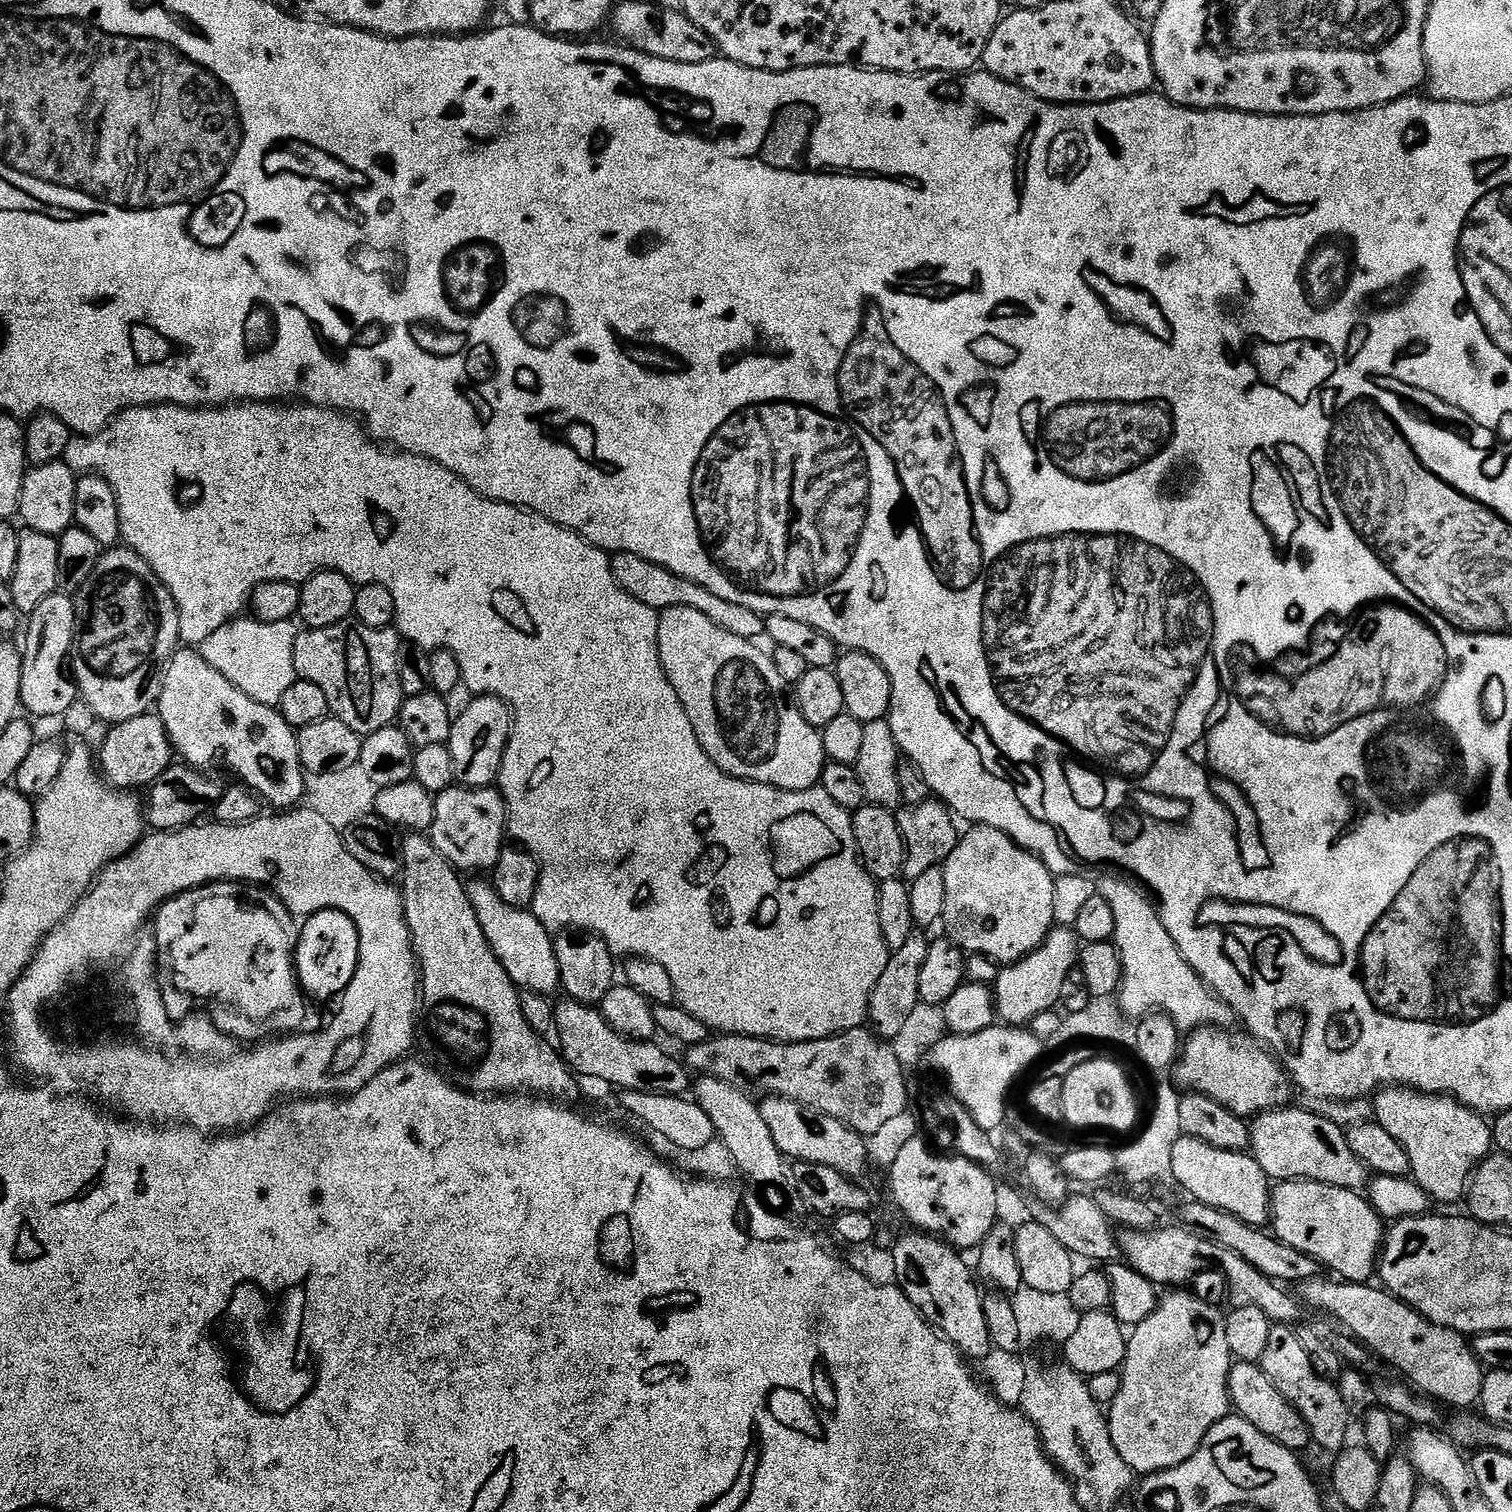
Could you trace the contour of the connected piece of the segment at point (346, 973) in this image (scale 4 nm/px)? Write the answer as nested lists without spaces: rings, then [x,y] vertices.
[[[322,910],[312,914],[311,918],[299,921],[296,933],[296,986],[304,988],[304,998],[326,998],[348,982],[352,966],[340,968],[340,944],[356,946],[359,942],[350,918],[341,916],[339,912]]]

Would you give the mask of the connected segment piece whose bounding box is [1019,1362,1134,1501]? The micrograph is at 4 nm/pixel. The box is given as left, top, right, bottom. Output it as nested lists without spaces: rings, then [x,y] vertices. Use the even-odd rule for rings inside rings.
[[[1057,1362],[1037,1372],[1029,1371],[1019,1407],[1035,1428],[1045,1455],[1069,1481],[1085,1484],[1102,1499],[1112,1501],[1131,1486],[1134,1474],[1122,1462],[1122,1454],[1114,1450],[1105,1413],[1090,1394],[1085,1377],[1073,1368]]]

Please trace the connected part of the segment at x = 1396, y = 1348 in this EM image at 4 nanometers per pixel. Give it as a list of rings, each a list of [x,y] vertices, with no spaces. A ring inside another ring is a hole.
[[[1336,1278],[1320,1279],[1301,1281],[1299,1299],[1305,1305],[1333,1312],[1365,1348],[1393,1364],[1413,1389],[1441,1405],[1453,1404],[1456,1408],[1468,1408],[1479,1401],[1486,1372],[1461,1333],[1430,1322],[1383,1287],[1371,1288],[1373,1285],[1368,1282],[1350,1284]]]

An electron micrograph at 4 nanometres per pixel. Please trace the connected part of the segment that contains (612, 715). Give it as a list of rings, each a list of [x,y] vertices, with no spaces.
[[[236,402],[236,403],[233,403],[233,404],[232,404],[232,405],[231,405],[231,406],[221,406],[221,407],[219,407],[219,408],[179,408],[179,406],[178,406],[178,405],[176,405],[176,404],[154,404],[154,405],[151,405],[151,406],[149,406],[149,407],[146,407],[146,408],[128,408],[128,409],[126,409],[126,411],[124,411],[124,412],[122,412],[122,413],[120,413],[120,415],[119,415],[119,416],[117,416],[117,417],[116,417],[116,419],[115,419],[115,420],[113,420],[113,421],[112,421],[112,423],[111,423],[111,424],[109,424],[109,425],[108,425],[108,427],[106,427],[106,428],[103,428],[103,430],[102,430],[102,431],[101,431],[101,432],[97,432],[97,433],[96,433],[96,435],[94,435],[94,436],[76,436],[76,437],[75,437],[75,438],[73,438],[73,440],[72,440],[72,441],[71,441],[71,442],[70,442],[70,446],[66,446],[66,454],[65,454],[65,455],[64,455],[64,458],[63,458],[63,461],[64,461],[64,463],[66,463],[66,464],[68,464],[68,465],[70,465],[70,466],[71,466],[71,467],[72,467],[72,470],[73,470],[73,472],[75,472],[75,473],[77,473],[77,474],[91,474],[91,475],[94,475],[94,476],[100,476],[100,477],[102,477],[102,478],[103,478],[103,480],[105,480],[105,481],[106,481],[106,482],[110,482],[110,486],[111,486],[111,487],[112,487],[112,489],[113,489],[113,490],[114,490],[114,498],[115,498],[115,499],[116,499],[116,505],[117,505],[117,506],[118,506],[118,514],[119,514],[119,515],[120,515],[120,534],[121,534],[121,537],[122,537],[122,540],[123,540],[123,543],[124,543],[124,544],[125,544],[125,545],[127,545],[127,547],[129,547],[129,548],[131,548],[131,549],[132,549],[132,551],[133,551],[133,552],[137,552],[137,553],[138,553],[138,555],[139,555],[139,556],[141,556],[141,558],[142,558],[142,559],[144,559],[144,560],[145,560],[145,562],[147,562],[147,564],[149,564],[149,566],[150,566],[150,567],[152,567],[152,569],[153,569],[153,570],[154,570],[154,574],[155,574],[155,575],[156,575],[156,576],[157,576],[157,578],[159,578],[159,579],[160,579],[160,580],[161,580],[161,582],[162,582],[162,583],[163,583],[163,584],[164,584],[164,585],[165,585],[165,586],[166,586],[166,590],[170,590],[170,594],[171,594],[171,595],[172,595],[172,597],[173,597],[173,598],[174,598],[174,602],[175,602],[175,603],[176,603],[176,609],[177,609],[177,610],[178,610],[178,622],[179,622],[179,623],[180,623],[180,639],[181,639],[181,641],[183,641],[183,643],[184,643],[184,644],[185,644],[185,645],[188,645],[188,646],[199,646],[199,645],[201,645],[201,644],[204,644],[204,643],[205,643],[205,642],[206,642],[206,638],[210,638],[210,634],[214,634],[214,630],[218,630],[218,629],[219,629],[219,628],[220,628],[220,627],[221,627],[221,626],[222,626],[222,625],[223,625],[223,624],[229,624],[229,622],[231,622],[231,621],[232,621],[232,620],[234,620],[234,619],[237,619],[237,617],[239,617],[239,616],[240,616],[240,615],[241,615],[241,613],[243,613],[243,612],[240,612],[240,611],[242,611],[242,610],[243,610],[243,608],[244,608],[244,611],[245,611],[245,609],[247,609],[247,608],[248,608],[248,607],[249,607],[249,604],[250,604],[250,597],[251,597],[251,595],[252,595],[252,591],[253,591],[253,590],[254,590],[254,589],[256,589],[256,588],[257,588],[257,587],[258,587],[258,586],[262,586],[262,585],[263,585],[263,584],[265,584],[265,583],[266,583],[266,582],[290,582],[290,583],[291,583],[291,584],[298,584],[298,585],[301,585],[301,584],[303,584],[303,583],[304,583],[304,581],[306,581],[306,580],[308,580],[308,579],[309,579],[309,578],[310,578],[310,577],[311,577],[311,576],[313,576],[313,574],[315,574],[315,572],[323,572],[323,571],[325,571],[325,572],[340,572],[340,573],[342,573],[342,575],[343,575],[343,576],[345,576],[345,577],[346,577],[346,578],[350,578],[350,579],[351,579],[351,580],[352,580],[352,583],[353,583],[353,584],[355,584],[355,585],[357,585],[357,586],[359,586],[359,585],[362,585],[362,584],[381,584],[381,585],[382,585],[382,586],[386,586],[386,590],[390,590],[390,595],[391,595],[391,596],[393,596],[393,597],[394,597],[394,606],[395,606],[395,607],[396,607],[396,623],[395,623],[395,625],[394,625],[394,627],[395,627],[395,629],[396,629],[396,631],[397,631],[397,632],[399,632],[399,633],[400,633],[400,635],[401,635],[401,637],[403,637],[403,639],[404,639],[404,640],[405,640],[405,641],[407,641],[407,643],[410,643],[410,644],[417,644],[417,645],[418,645],[418,647],[420,647],[420,648],[423,648],[423,649],[424,649],[424,651],[425,651],[425,652],[427,652],[427,653],[429,653],[429,654],[431,654],[431,653],[433,653],[433,652],[435,652],[435,651],[437,651],[437,650],[447,650],[447,651],[449,651],[449,652],[452,652],[452,653],[453,653],[453,654],[454,654],[454,658],[458,658],[458,666],[459,666],[459,667],[460,667],[460,678],[461,678],[461,681],[462,681],[462,684],[463,684],[463,687],[464,687],[464,688],[465,688],[465,689],[466,689],[466,688],[467,688],[467,687],[468,687],[468,688],[469,688],[469,690],[470,690],[470,691],[472,691],[472,694],[483,694],[483,695],[485,695],[485,696],[498,696],[498,697],[500,697],[500,699],[501,699],[501,700],[503,700],[503,701],[504,701],[504,703],[505,703],[505,704],[507,704],[507,706],[508,706],[508,709],[510,709],[510,710],[511,710],[511,711],[512,711],[512,733],[511,733],[511,734],[510,734],[510,738],[509,738],[509,739],[508,739],[508,745],[507,745],[507,746],[506,746],[506,750],[505,750],[505,751],[504,751],[504,757],[503,757],[503,758],[502,758],[502,766],[501,766],[501,767],[500,767],[500,779],[499,779],[499,781],[498,781],[498,790],[499,790],[499,792],[500,792],[500,793],[501,793],[501,794],[502,794],[502,795],[504,795],[504,805],[505,805],[505,806],[506,806],[506,810],[507,810],[507,811],[508,811],[508,830],[507,830],[507,835],[508,835],[508,836],[509,836],[509,837],[511,837],[511,839],[512,839],[512,836],[513,836],[513,838],[514,838],[514,839],[516,839],[516,840],[521,840],[521,842],[520,842],[520,841],[516,841],[516,842],[519,842],[519,843],[520,843],[520,844],[521,844],[521,845],[523,845],[523,847],[524,847],[524,848],[525,848],[525,849],[526,849],[526,851],[527,851],[527,852],[528,852],[528,853],[530,853],[530,854],[531,854],[531,855],[532,855],[532,856],[535,856],[535,857],[536,857],[536,864],[537,864],[537,866],[538,866],[538,867],[539,867],[539,868],[540,868],[540,873],[539,873],[539,874],[538,874],[538,884],[537,884],[537,886],[536,886],[536,894],[537,894],[537,897],[540,897],[540,898],[542,898],[542,900],[543,900],[543,896],[544,896],[544,912],[543,912],[543,911],[542,911],[542,919],[543,919],[543,922],[544,922],[544,927],[545,927],[545,928],[547,928],[547,929],[548,929],[548,931],[549,931],[549,932],[551,932],[551,933],[553,933],[553,934],[559,934],[559,933],[561,933],[561,932],[563,932],[563,931],[565,931],[565,930],[583,930],[583,931],[586,931],[586,932],[591,932],[591,933],[592,933],[592,935],[594,935],[594,936],[600,936],[600,937],[601,937],[601,938],[602,938],[602,939],[603,939],[603,940],[604,940],[604,941],[605,941],[605,942],[606,942],[606,946],[607,946],[607,947],[608,947],[608,948],[609,948],[609,949],[610,949],[610,951],[611,951],[611,952],[613,952],[613,954],[615,954],[615,955],[616,955],[616,956],[617,956],[617,957],[620,957],[620,958],[627,958],[627,957],[629,957],[629,956],[645,956],[645,958],[647,958],[647,960],[653,960],[653,961],[654,961],[654,962],[658,962],[658,966],[662,966],[662,970],[666,970],[666,974],[670,974],[670,982],[674,982],[674,990],[675,990],[675,991],[676,991],[676,1000],[677,1000],[677,1001],[678,1001],[678,1003],[679,1003],[679,1005],[680,1005],[680,1007],[681,1007],[681,1008],[685,1008],[685,1009],[686,1009],[686,1010],[687,1010],[687,1012],[689,1012],[689,1013],[690,1013],[690,1014],[694,1014],[694,1018],[698,1018],[698,1022],[702,1022],[702,1023],[703,1023],[703,1024],[704,1024],[704,1025],[705,1025],[705,1026],[707,1026],[707,1028],[709,1028],[709,1029],[710,1029],[710,1030],[711,1030],[711,1031],[712,1031],[712,1032],[713,1032],[713,1033],[716,1033],[716,1034],[723,1034],[723,1035],[726,1035],[726,1036],[749,1036],[749,1037],[750,1037],[750,1038],[758,1038],[758,1039],[759,1039],[759,1040],[774,1040],[774,1041],[776,1041],[776,1043],[778,1043],[778,1044],[801,1044],[801,1043],[802,1043],[802,1042],[810,1042],[810,1041],[811,1041],[811,1040],[825,1040],[825,1039],[826,1039],[826,1038],[830,1038],[830,1037],[831,1037],[831,1036],[839,1036],[839,1035],[840,1035],[840,1033],[841,1033],[841,1032],[849,1032],[849,1031],[850,1031],[850,1030],[854,1030],[854,1029],[855,1029],[855,1028],[862,1028],[862,1027],[865,1027],[865,1024],[866,1024],[866,1021],[867,1021],[867,1018],[868,1018],[868,1003],[869,1003],[869,1002],[870,1002],[870,994],[871,994],[871,993],[872,993],[872,991],[873,991],[873,990],[874,990],[874,986],[875,986],[875,984],[877,984],[877,982],[878,982],[878,978],[882,978],[882,970],[886,970],[886,966],[887,966],[887,965],[888,965],[888,958],[889,958],[889,955],[890,955],[890,949],[889,949],[889,947],[888,947],[888,944],[887,944],[887,942],[885,942],[885,941],[884,941],[884,939],[883,939],[883,938],[882,938],[882,926],[878,926],[878,894],[877,894],[877,893],[876,893],[876,889],[877,889],[877,887],[878,887],[878,884],[877,884],[877,881],[875,881],[875,880],[873,880],[873,878],[872,878],[872,876],[871,876],[871,875],[870,875],[870,874],[869,874],[869,873],[868,873],[868,872],[867,872],[867,870],[866,870],[866,869],[864,869],[864,867],[862,867],[862,866],[861,866],[861,864],[860,864],[860,857],[859,857],[859,856],[857,856],[857,854],[856,854],[856,843],[855,843],[855,842],[854,842],[854,830],[853,830],[853,829],[852,829],[852,812],[851,812],[851,811],[849,811],[849,809],[847,809],[847,808],[843,808],[843,807],[842,807],[842,806],[838,806],[838,802],[834,802],[834,798],[830,798],[830,794],[826,794],[826,793],[825,793],[825,792],[824,792],[824,791],[822,791],[822,790],[817,790],[817,789],[816,789],[816,788],[811,788],[811,789],[810,789],[810,790],[798,790],[798,791],[797,791],[797,792],[791,792],[791,791],[790,791],[790,790],[778,790],[778,789],[777,789],[777,788],[775,788],[775,787],[774,787],[774,786],[766,786],[766,785],[765,785],[765,784],[755,784],[755,783],[754,783],[754,782],[750,782],[750,781],[749,781],[749,780],[740,780],[740,779],[738,779],[738,778],[737,778],[737,777],[736,777],[736,776],[727,776],[727,775],[726,775],[726,774],[725,774],[725,772],[723,772],[723,771],[722,771],[722,770],[721,770],[721,769],[720,769],[720,768],[719,768],[719,766],[717,766],[717,764],[716,764],[716,763],[715,763],[715,762],[714,762],[714,761],[713,761],[713,760],[711,760],[711,758],[710,758],[710,757],[709,757],[709,756],[707,756],[707,754],[706,754],[706,753],[704,753],[704,751],[703,751],[703,750],[702,750],[702,746],[701,746],[701,745],[700,745],[700,743],[699,743],[699,742],[698,742],[698,738],[697,738],[697,737],[696,737],[696,735],[695,735],[695,734],[694,734],[694,726],[690,726],[690,718],[686,718],[686,710],[685,710],[685,709],[684,709],[684,707],[683,707],[683,706],[682,706],[682,702],[681,702],[681,701],[680,701],[680,699],[679,699],[679,698],[678,698],[678,694],[674,694],[674,686],[670,686],[670,678],[666,678],[666,670],[665,670],[665,669],[664,669],[664,667],[663,667],[663,666],[662,666],[662,658],[661,658],[661,657],[660,657],[660,651],[659,651],[659,650],[658,650],[658,626],[659,626],[659,625],[660,625],[660,612],[659,612],[659,611],[657,611],[657,609],[655,609],[655,608],[651,608],[651,607],[650,607],[650,606],[646,606],[646,602],[638,602],[638,598],[634,598],[634,597],[633,597],[633,596],[631,596],[631,595],[630,595],[630,594],[626,594],[626,590],[622,590],[622,586],[618,586],[618,582],[617,582],[617,581],[616,581],[616,579],[615,579],[615,578],[614,578],[614,570],[613,570],[613,569],[612,569],[612,556],[611,556],[611,555],[609,555],[609,553],[606,553],[606,552],[604,552],[604,551],[603,551],[603,550],[601,550],[601,549],[600,549],[600,548],[596,548],[596,547],[594,547],[594,546],[593,546],[593,544],[588,544],[588,543],[586,543],[586,542],[585,542],[585,540],[583,540],[583,538],[582,538],[582,537],[581,537],[581,536],[579,536],[579,534],[578,534],[578,533],[576,533],[576,532],[571,532],[571,530],[570,530],[570,529],[569,529],[569,528],[564,528],[564,527],[563,527],[563,526],[562,526],[562,525],[561,525],[561,524],[556,524],[556,523],[554,523],[554,522],[553,522],[553,520],[547,520],[547,519],[546,519],[546,518],[545,518],[545,516],[539,516],[539,514],[537,514],[537,513],[536,513],[536,512],[529,512],[529,511],[527,511],[527,510],[525,510],[525,509],[523,509],[523,508],[516,508],[516,507],[515,507],[515,506],[513,506],[513,504],[503,504],[503,503],[502,503],[502,502],[498,502],[498,501],[497,501],[497,500],[488,500],[488,499],[487,499],[487,498],[485,498],[485,496],[483,496],[483,495],[482,495],[482,494],[478,494],[478,493],[477,493],[477,492],[475,492],[475,490],[473,490],[473,489],[472,489],[472,487],[471,487],[471,486],[469,486],[469,484],[467,484],[467,482],[466,482],[466,481],[465,481],[465,480],[463,480],[463,479],[462,479],[462,477],[461,477],[461,476],[459,476],[459,475],[458,475],[458,474],[454,474],[454,473],[453,473],[453,472],[451,472],[451,471],[450,471],[450,470],[446,470],[446,466],[442,466],[442,465],[441,465],[441,464],[439,464],[439,463],[438,463],[438,462],[434,462],[434,461],[433,461],[433,460],[431,460],[431,459],[430,459],[430,458],[422,458],[422,457],[421,457],[421,456],[415,456],[415,455],[414,455],[414,454],[410,454],[410,453],[409,453],[409,452],[401,452],[401,451],[399,451],[399,450],[393,450],[393,449],[392,449],[392,448],[391,448],[391,447],[388,447],[388,446],[381,446],[381,445],[380,445],[380,444],[379,444],[379,443],[377,443],[377,441],[375,441],[375,440],[373,440],[373,439],[371,439],[371,438],[370,438],[370,437],[369,437],[369,435],[368,435],[368,433],[367,433],[367,431],[365,431],[365,429],[364,429],[364,428],[363,428],[363,427],[361,427],[361,425],[360,425],[360,424],[359,424],[359,423],[357,423],[357,421],[356,421],[356,420],[355,420],[355,419],[353,419],[353,417],[352,417],[352,416],[351,416],[351,415],[348,415],[348,414],[345,414],[345,413],[343,413],[343,412],[338,412],[338,411],[335,411],[335,410],[333,410],[333,409],[331,409],[331,408],[318,408],[318,407],[316,407],[316,405],[315,405],[315,404],[305,404],[305,403],[303,403],[303,402],[284,402],[284,403],[281,403],[281,404],[279,404],[279,403],[276,403],[276,402]]]

